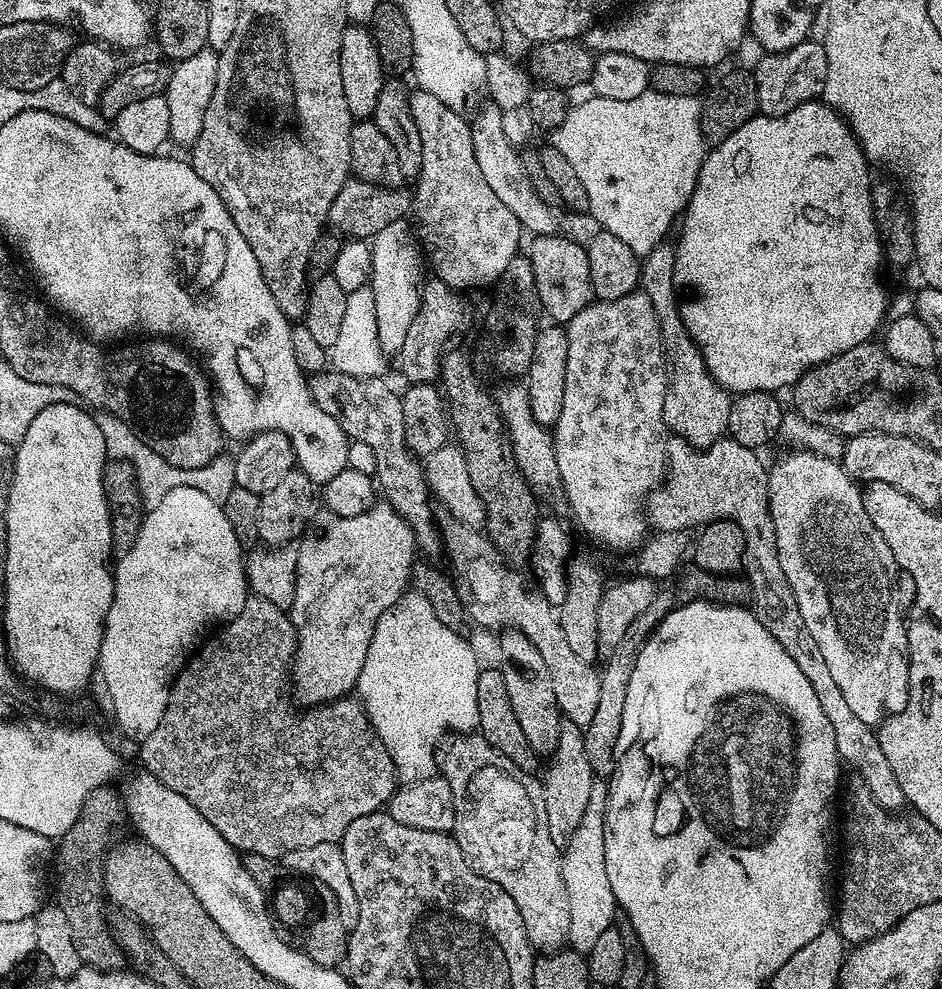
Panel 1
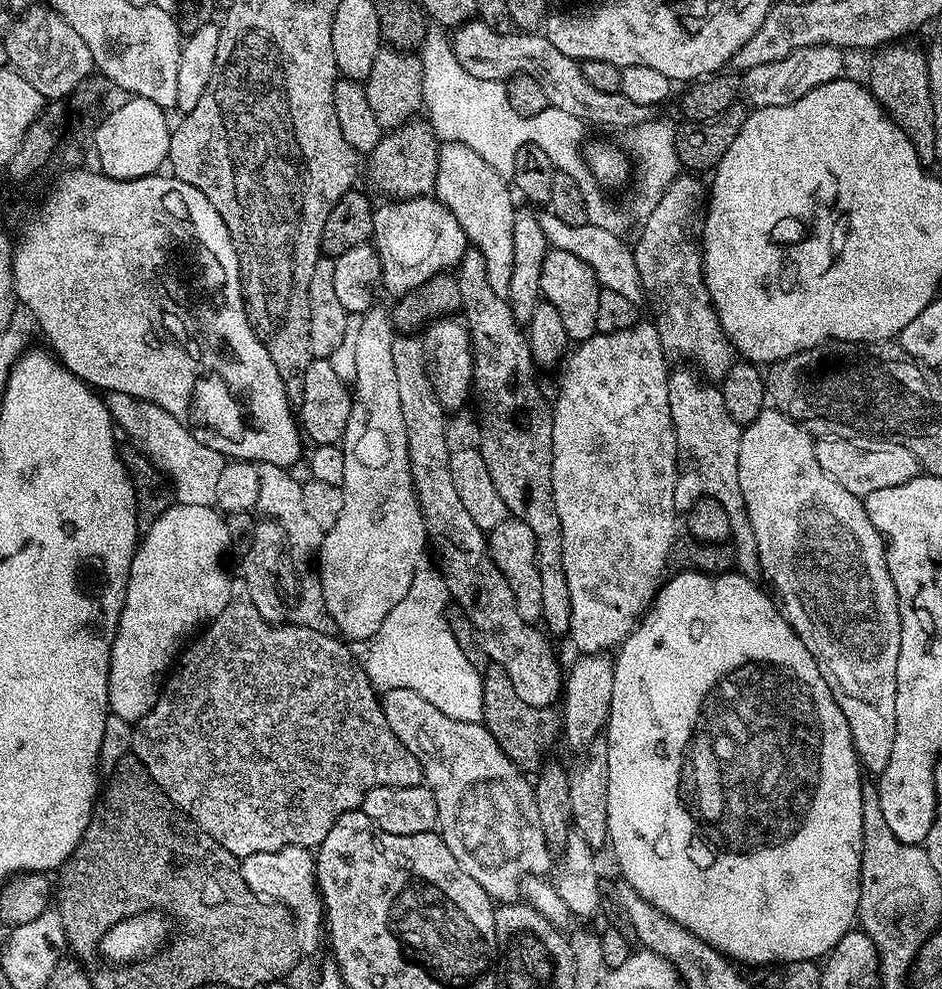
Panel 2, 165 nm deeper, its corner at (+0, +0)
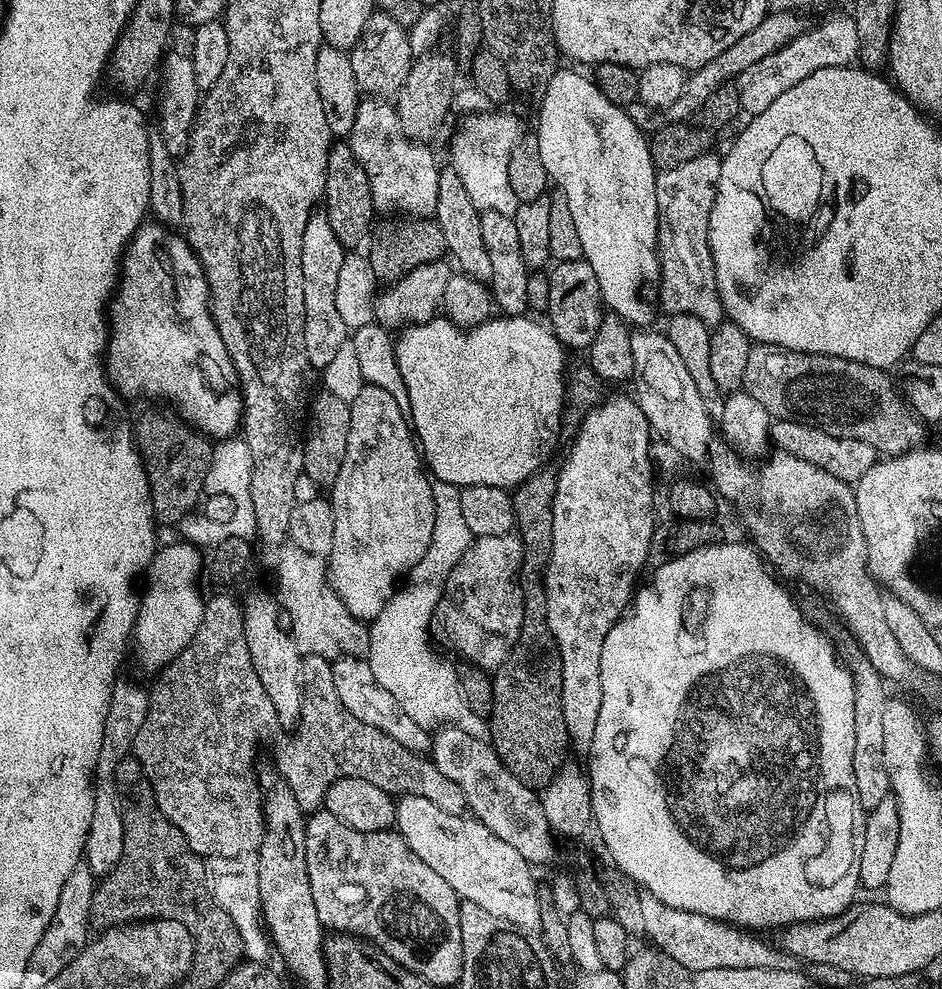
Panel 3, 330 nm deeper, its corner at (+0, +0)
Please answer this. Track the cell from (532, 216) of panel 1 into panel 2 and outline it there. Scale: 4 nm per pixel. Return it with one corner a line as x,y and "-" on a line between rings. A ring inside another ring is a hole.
550,210
541,211
539,217
542,232
546,234
549,245
582,258
582,262
586,262
586,266
590,266
590,270
594,270
601,289
609,288
616,294
623,294
630,302
634,302
638,306
645,303
642,278
638,278
638,262
634,262
632,248
620,241
621,233
611,232
602,226
590,223
582,225
581,228
569,226

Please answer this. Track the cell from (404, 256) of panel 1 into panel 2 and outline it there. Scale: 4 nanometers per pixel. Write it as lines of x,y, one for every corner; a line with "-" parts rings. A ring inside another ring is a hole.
373,306
360,316
358,339
354,341
354,363
358,365
358,370
350,418
346,422
342,441
344,501
334,526
325,531
318,551
320,593
335,631
348,642
371,641
378,626
386,622
386,614
390,614
390,610
394,610
394,606
408,596
410,582
414,582
414,570
425,559
424,547
427,549
430,544
412,481
406,422
402,422
402,402
398,402
398,374
394,374
392,353
397,333
392,332
392,320
387,310
380,307

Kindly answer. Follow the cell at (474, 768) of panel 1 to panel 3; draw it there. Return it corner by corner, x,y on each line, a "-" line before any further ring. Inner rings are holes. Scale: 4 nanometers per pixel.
341,656
331,661
332,677
334,678
334,690
338,690
338,698
342,706
354,718
382,730
394,742
402,742
412,752
427,753
430,748
430,732
410,714
404,712
404,707
396,701
394,694
382,686
376,684
374,674
370,670
367,659
358,656

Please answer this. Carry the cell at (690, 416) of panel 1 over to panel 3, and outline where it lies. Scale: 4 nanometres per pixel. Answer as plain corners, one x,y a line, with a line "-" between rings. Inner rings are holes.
715,151
702,154
698,158
690,158
690,162
682,162
673,168
662,168
656,174
656,197
658,198
658,238
656,239
656,252
660,255
660,286
658,289
658,304
665,308
665,313
690,314
694,318
698,318
698,322
702,322
709,330
725,323
726,317
724,307
720,301
720,291
718,290
718,282
716,281
716,267
714,266
714,258
710,250
710,242
708,241
708,219
710,218
710,210
714,206
714,198
716,197
716,187
718,186
718,178
720,177
720,161
721,157

